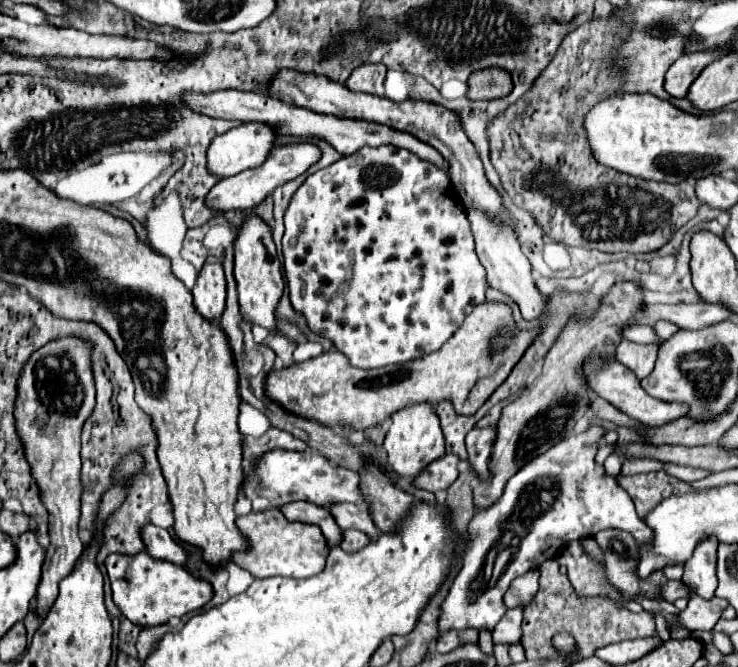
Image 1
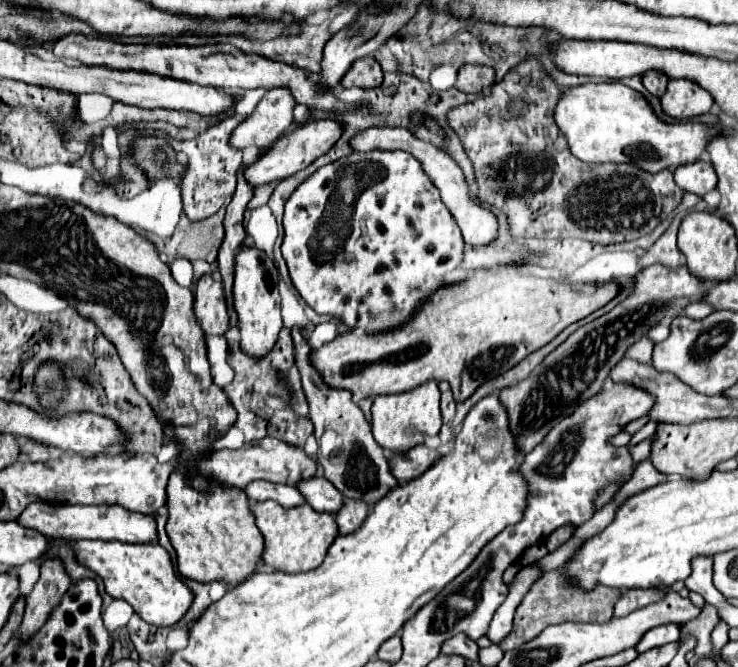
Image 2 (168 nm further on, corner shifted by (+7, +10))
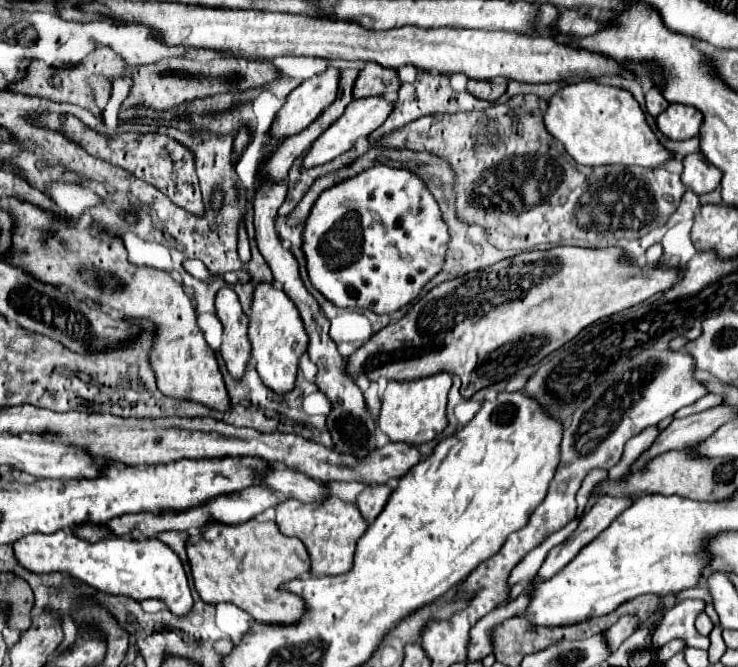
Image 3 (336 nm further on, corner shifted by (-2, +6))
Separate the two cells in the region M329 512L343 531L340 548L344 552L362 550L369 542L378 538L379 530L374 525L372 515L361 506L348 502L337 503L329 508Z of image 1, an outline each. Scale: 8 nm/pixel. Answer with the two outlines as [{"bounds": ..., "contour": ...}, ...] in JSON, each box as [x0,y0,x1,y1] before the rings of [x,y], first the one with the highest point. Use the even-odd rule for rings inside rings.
[{"bounds":[329,503,379,541],"contour":[[[337,503],[329,508],[332,517],[335,517],[336,524],[340,529],[358,529],[368,535],[370,541],[376,540],[379,536],[379,530],[374,525],[372,515],[369,511],[364,511],[361,506],[352,503]]]},{"bounds":[340,529,370,552],"contour":[[[358,529],[343,530],[342,540],[340,542],[340,548],[344,552],[356,552],[362,550],[369,544],[370,539],[365,532]]]}]

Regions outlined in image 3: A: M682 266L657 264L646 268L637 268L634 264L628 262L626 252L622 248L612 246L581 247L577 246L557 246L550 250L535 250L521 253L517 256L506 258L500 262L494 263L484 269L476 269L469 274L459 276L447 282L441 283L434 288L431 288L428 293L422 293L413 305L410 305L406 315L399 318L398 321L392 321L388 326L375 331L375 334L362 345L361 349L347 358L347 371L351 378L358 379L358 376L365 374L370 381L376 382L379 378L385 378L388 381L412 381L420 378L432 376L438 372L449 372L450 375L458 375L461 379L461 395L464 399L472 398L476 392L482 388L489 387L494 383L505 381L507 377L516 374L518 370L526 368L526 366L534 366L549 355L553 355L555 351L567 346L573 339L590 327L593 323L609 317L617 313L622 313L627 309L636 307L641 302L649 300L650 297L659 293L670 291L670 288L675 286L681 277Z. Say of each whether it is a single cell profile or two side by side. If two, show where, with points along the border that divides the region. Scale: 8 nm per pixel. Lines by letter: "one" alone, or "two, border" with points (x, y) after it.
A: one

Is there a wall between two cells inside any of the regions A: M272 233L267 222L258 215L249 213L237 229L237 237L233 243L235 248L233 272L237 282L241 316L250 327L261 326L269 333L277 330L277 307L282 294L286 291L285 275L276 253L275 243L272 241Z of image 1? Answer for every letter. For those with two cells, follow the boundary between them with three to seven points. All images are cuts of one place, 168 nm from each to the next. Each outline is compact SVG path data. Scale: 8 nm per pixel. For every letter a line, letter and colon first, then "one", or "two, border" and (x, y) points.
A: one

